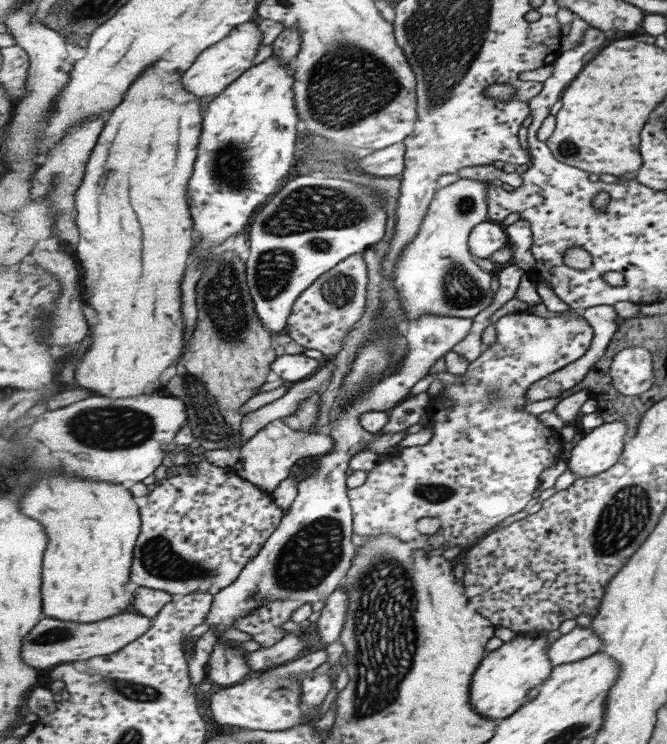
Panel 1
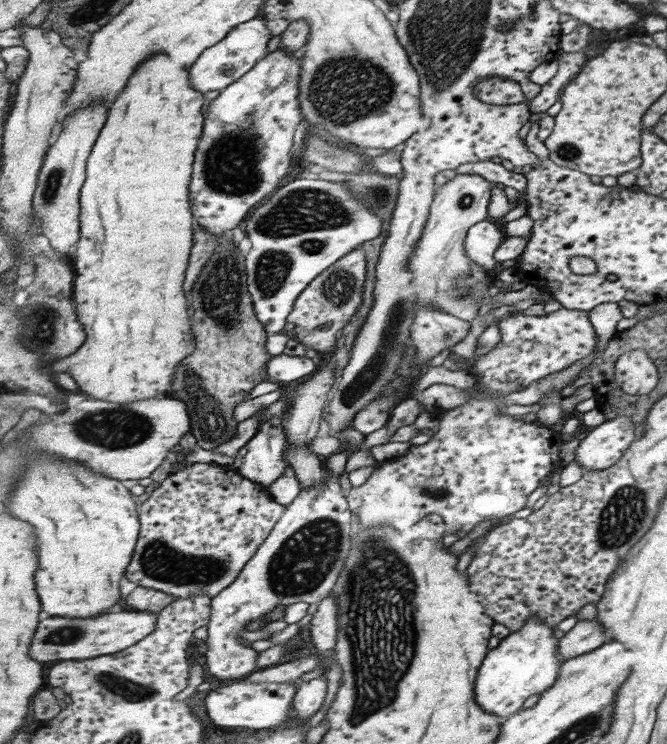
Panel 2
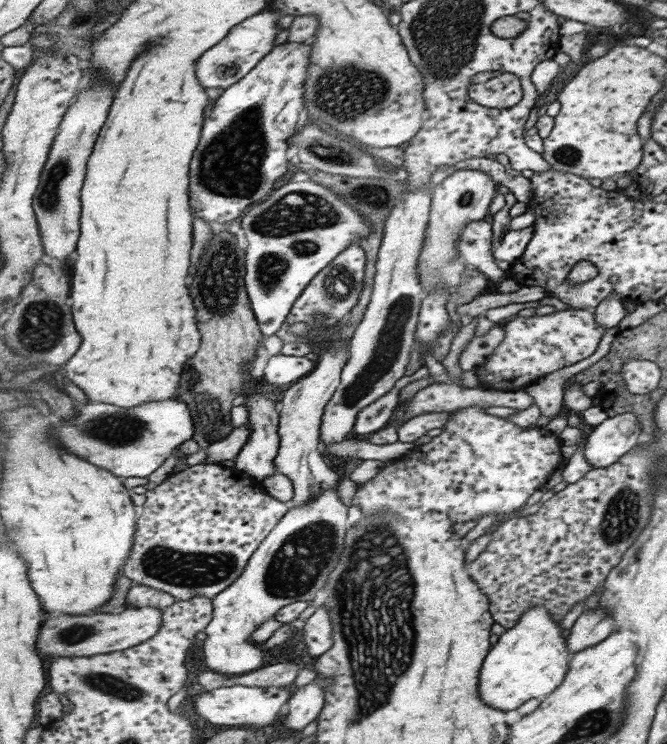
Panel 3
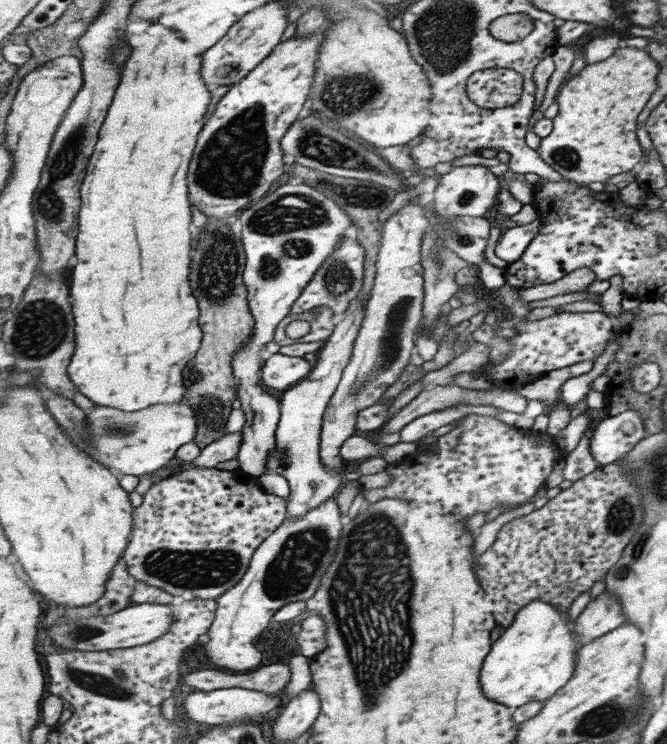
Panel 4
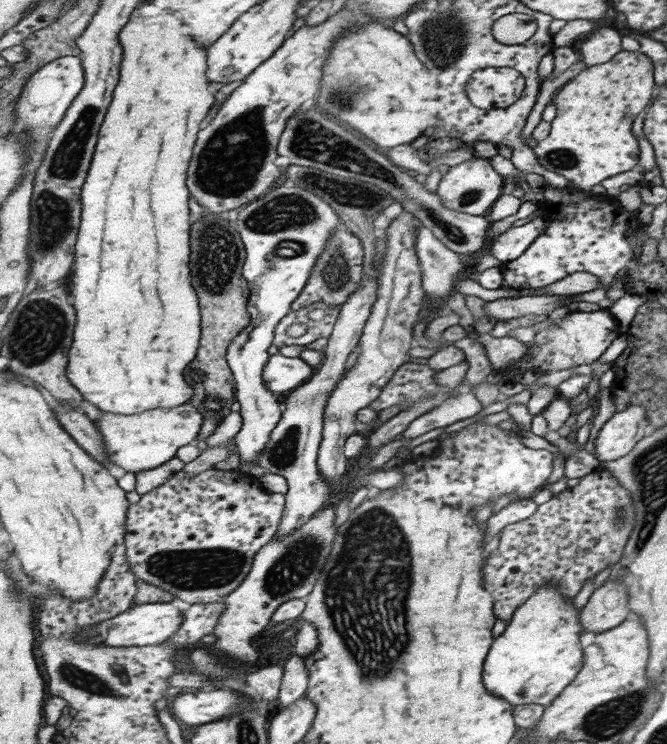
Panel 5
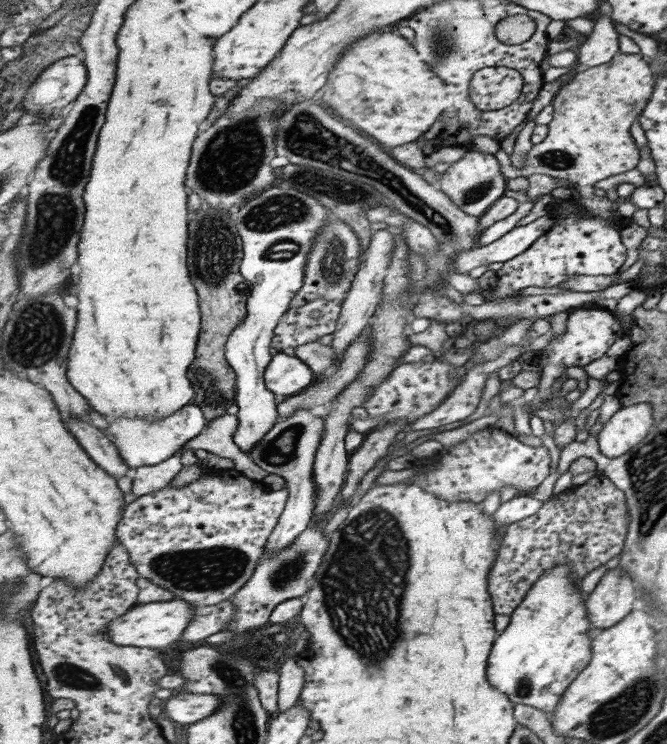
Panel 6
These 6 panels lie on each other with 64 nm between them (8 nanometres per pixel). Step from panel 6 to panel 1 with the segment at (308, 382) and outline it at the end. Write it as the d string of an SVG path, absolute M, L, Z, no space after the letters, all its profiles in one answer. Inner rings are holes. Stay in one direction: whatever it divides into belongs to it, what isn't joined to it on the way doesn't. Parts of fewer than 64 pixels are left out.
M303 353L283 354L277 357L273 362L273 377L280 377L282 380L289 382L299 382L313 376L324 364Z

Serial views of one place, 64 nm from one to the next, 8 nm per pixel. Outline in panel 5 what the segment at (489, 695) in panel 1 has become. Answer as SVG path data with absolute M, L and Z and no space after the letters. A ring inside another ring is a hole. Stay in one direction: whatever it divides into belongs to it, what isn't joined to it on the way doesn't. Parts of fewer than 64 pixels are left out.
M541 586L537 594L533 594L532 598L520 607L511 624L508 624L494 641L488 660L485 661L485 687L499 698L505 698L513 706L541 704L546 708L553 704L553 701L576 681L576 676L585 665L585 648L581 646L584 623L581 622L580 612L581 610L575 610L573 598L565 598L565 594L561 594L557 586Z

